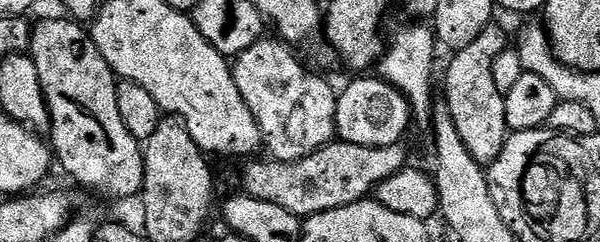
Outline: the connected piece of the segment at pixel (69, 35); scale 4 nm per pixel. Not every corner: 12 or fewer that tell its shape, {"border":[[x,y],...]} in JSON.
{"border":[[73,18],[33,24],[28,52],[56,163],[114,199],[144,161],[119,80]]}

